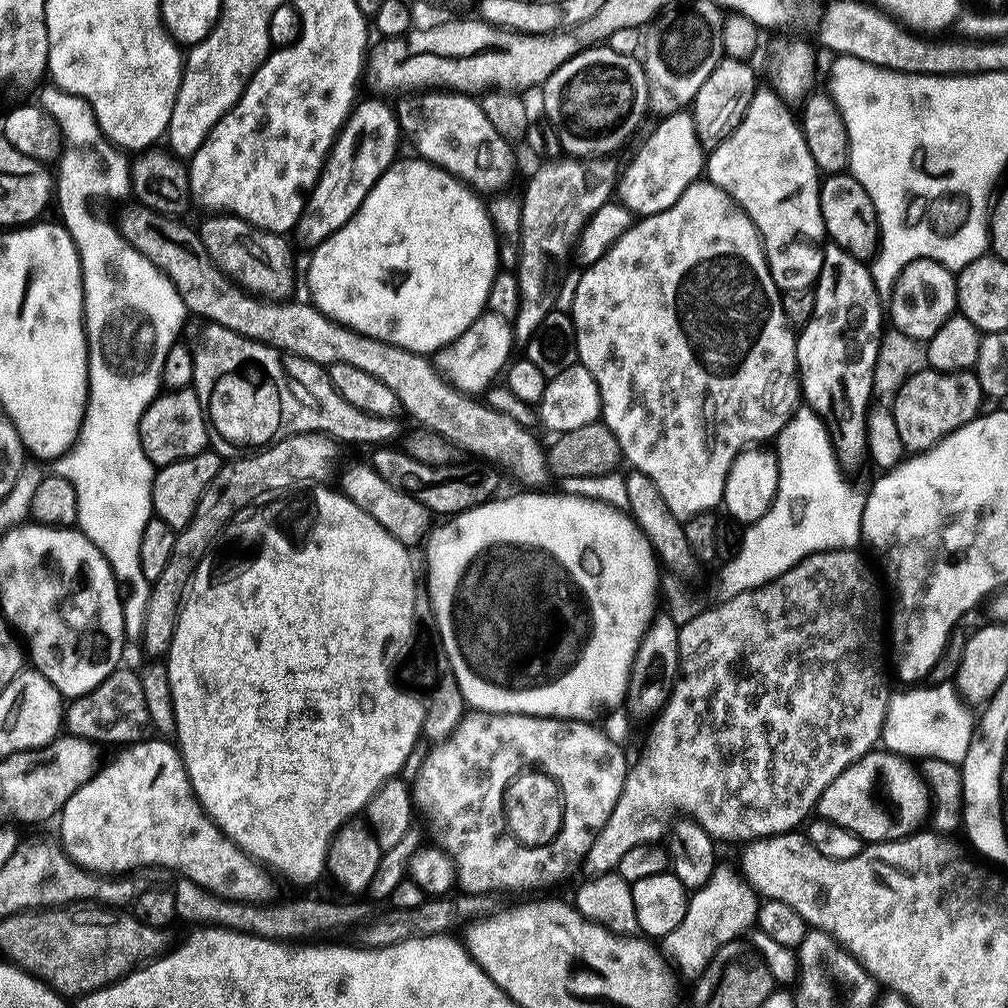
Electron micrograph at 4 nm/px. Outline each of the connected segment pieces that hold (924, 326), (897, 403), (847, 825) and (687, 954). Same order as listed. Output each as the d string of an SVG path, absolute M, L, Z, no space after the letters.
M915 260L898 274L890 299L886 312L890 324L900 331L897 333L913 342L927 342L957 311L956 276L953 269L944 267L938 260Z
M929 367L923 371L913 371L890 400L894 426L898 426L898 438L902 438L902 446L908 454L927 452L939 440L966 426L982 412L982 393L975 371L938 372Z
M873 750L868 752L860 760L855 760L851 766L830 786L826 786L824 793L820 795L818 812L823 819L834 822L854 835L860 837L864 842L879 842L882 840L900 840L904 836L911 836L913 832L921 827L920 824L929 819L930 816L930 791L927 781L924 780L921 769L916 768L911 759L899 756L897 752L887 750Z
M718 866L712 871L708 884L689 895L686 918L678 922L669 936L663 937L663 947L670 956L672 954L671 959L678 968L703 970L726 942L743 937L755 925L761 903L756 889L739 871L736 873L732 868Z

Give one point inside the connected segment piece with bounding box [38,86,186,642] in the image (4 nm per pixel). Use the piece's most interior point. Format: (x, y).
(132, 314)

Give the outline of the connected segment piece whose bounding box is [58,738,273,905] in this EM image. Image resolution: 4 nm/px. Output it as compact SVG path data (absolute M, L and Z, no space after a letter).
M145 738L125 747L117 760L105 763L90 782L86 782L86 786L79 788L66 802L58 817L58 843L69 860L88 872L109 878L128 874L131 868L140 868L143 864L161 864L164 868L181 872L185 881L202 886L222 899L255 905L271 901L273 873L225 836L208 817L194 794L179 747L167 739L155 739Z

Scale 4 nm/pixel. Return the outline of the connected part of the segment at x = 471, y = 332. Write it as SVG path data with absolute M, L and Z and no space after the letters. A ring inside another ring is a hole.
M485 311L457 340L440 349L438 368L453 388L469 394L480 394L476 392L482 391L500 371L500 375L505 371L512 348L514 349L514 341L510 321Z

